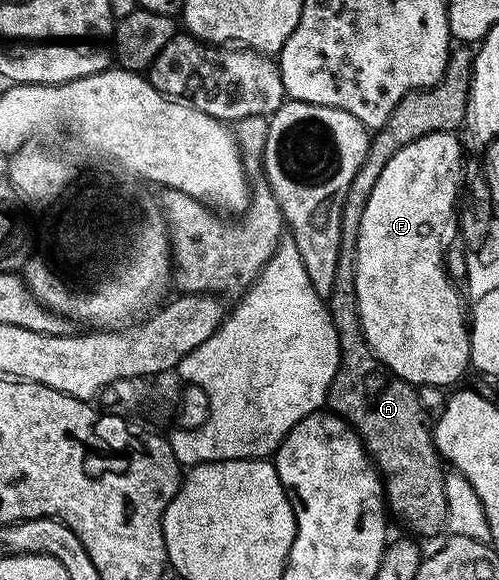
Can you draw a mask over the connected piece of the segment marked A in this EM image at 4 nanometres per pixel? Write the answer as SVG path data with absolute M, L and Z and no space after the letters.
M450 49L444 76L426 90L413 90L403 96L385 125L370 137L367 156L359 172L355 172L355 180L351 180L343 200L341 252L345 256L341 257L337 265L337 286L327 299L329 315L335 324L341 349L341 363L329 389L328 409L348 422L361 437L365 451L383 479L388 513L392 517L394 514L410 530L410 535L421 534L422 539L438 537L442 533L440 530L446 529L447 492L446 471L441 470L443 459L433 443L431 418L429 422L425 406L417 395L420 394L418 387L389 371L373 354L373 349L365 339L357 307L357 291L353 288L355 262L349 256L357 253L363 208L367 208L367 200L371 200L371 188L375 188L375 180L379 180L383 168L387 168L387 160L423 136L441 131L457 132L461 125L466 125L474 55L465 50L468 49Z

